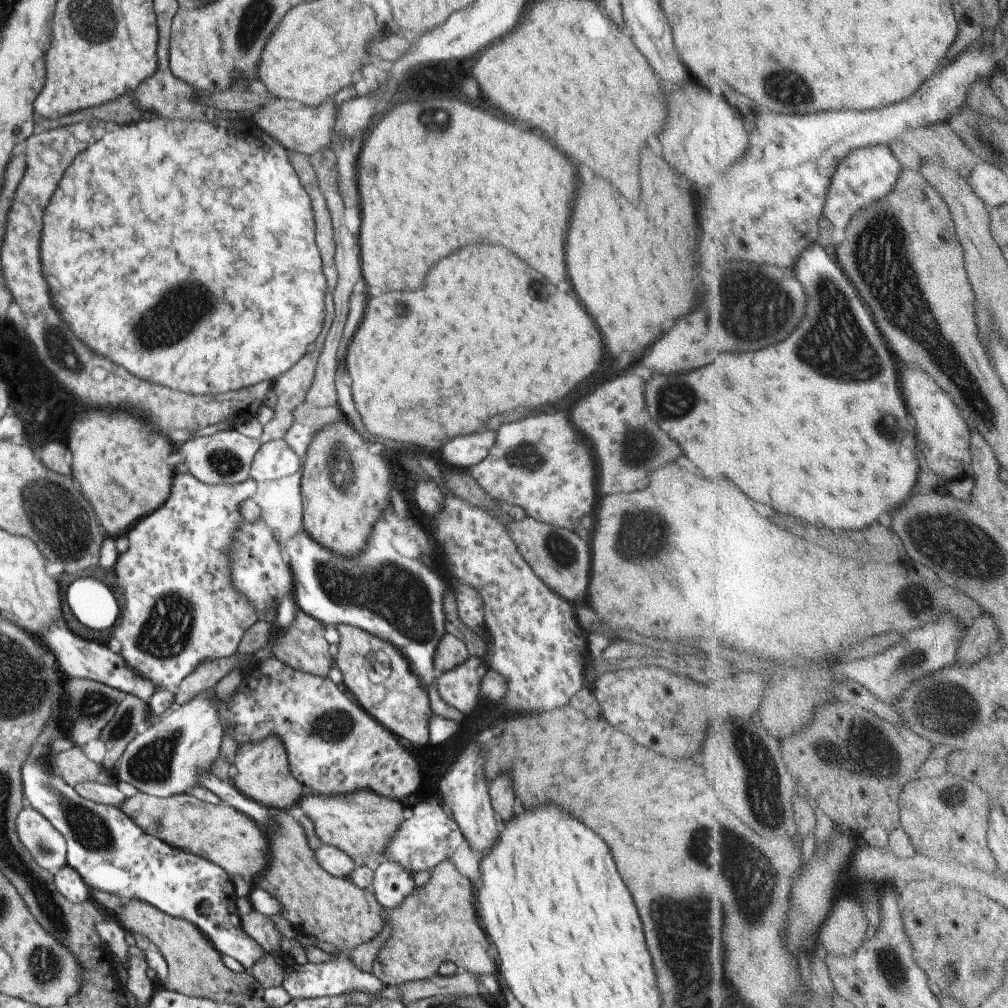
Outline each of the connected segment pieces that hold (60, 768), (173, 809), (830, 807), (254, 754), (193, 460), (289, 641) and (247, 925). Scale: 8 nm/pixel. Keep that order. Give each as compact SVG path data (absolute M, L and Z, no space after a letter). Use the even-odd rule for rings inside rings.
M78 746L55 752L52 754L52 762L60 778L74 788L84 782L94 782L103 769L97 760L90 759Z
M138 791L135 796L128 797L119 808L144 832L160 838L174 848L218 864L230 876L253 883L268 868L271 858L267 834L251 818L224 802L213 805L198 800L192 794L160 798Z
M838 702L834 704L825 704L819 706L820 708L814 715L814 720L810 728L803 728L802 731L796 736L784 739L780 743L781 757L786 764L787 768L790 768L790 774L792 778L802 784L802 786L812 794L813 800L817 803L818 809L821 813L828 815L831 820L834 820L835 824L838 823L844 828L848 828L854 831L856 834L863 834L868 828L874 828L881 826L887 832L896 830L896 828L902 827L901 813L899 808L899 797L904 789L904 786L914 780L920 770L922 764L925 763L934 748L934 744L929 739L920 737L911 728L902 725L894 725L881 719L874 711L867 710L861 706L851 705L845 702Z
M268 736L260 742L248 742L239 746L233 763L235 766L234 786L244 796L263 804L265 807L284 810L297 805L303 797L302 785L290 772L287 752L278 736Z
M234 428L209 436L189 439L182 446L177 446L172 462L176 465L182 463L194 478L204 484L234 486L251 476L252 463L261 443L237 432Z
M296 606L292 626L272 644L274 656L296 670L326 678L334 660L333 646L324 637L324 625Z
M252 910L248 914L241 915L240 926L248 936L260 943L268 955L271 955L274 950L282 951L282 934L274 922L258 910Z

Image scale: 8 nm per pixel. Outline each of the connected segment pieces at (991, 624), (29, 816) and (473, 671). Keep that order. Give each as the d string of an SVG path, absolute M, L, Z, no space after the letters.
M984 612L978 616L971 626L967 628L966 638L962 640L962 648L958 654L958 660L953 661L954 665L980 664L982 659L988 655L991 645L1002 637L1002 632L996 621Z
M24 803L16 817L20 842L30 850L34 860L48 872L56 874L67 864L67 844L64 837L36 808Z
M470 655L464 664L440 674L438 678L440 698L464 715L469 714L482 702L480 684L488 671L489 667L483 659Z

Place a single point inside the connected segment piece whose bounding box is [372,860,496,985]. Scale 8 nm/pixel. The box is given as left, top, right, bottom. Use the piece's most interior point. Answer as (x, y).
(436, 923)

